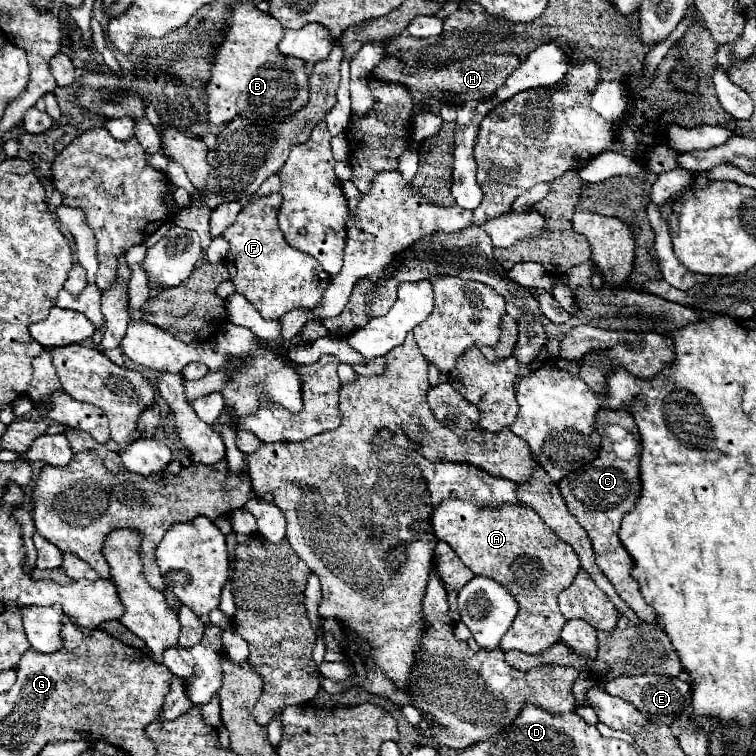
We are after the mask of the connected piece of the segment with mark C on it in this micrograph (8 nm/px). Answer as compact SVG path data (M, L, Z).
M600 410L596 416L596 430L602 436L602 448L598 458L576 470L566 474L558 482L558 490L570 510L570 514L576 518L576 522L588 532L592 548L594 548L594 558L602 574L612 582L616 588L616 594L636 612L640 620L652 620L656 622L654 608L646 604L638 582L632 578L632 558L628 552L624 552L624 546L620 544L618 538L618 528L624 512L630 512L634 508L634 500L638 500L640 492L640 434L626 410Z

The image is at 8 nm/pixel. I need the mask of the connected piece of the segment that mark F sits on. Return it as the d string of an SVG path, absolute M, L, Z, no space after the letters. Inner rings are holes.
M280 192L252 198L240 210L236 222L222 232L222 236L228 240L224 266L230 272L230 282L234 284L236 292L248 298L264 320L280 320L280 316L292 308L312 308L314 304L320 304L322 294L330 284L330 276L316 258L292 248L284 240L284 234L278 226L280 204Z

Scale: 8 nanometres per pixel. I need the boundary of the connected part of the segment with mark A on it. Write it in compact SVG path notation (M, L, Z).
M444 500L432 514L432 530L446 542L466 568L478 576L490 576L506 586L520 604L518 616L500 640L500 650L536 654L560 640L566 618L558 610L558 594L566 590L580 570L574 548L560 542L542 518L524 504L502 504L498 508L478 506L470 500Z

